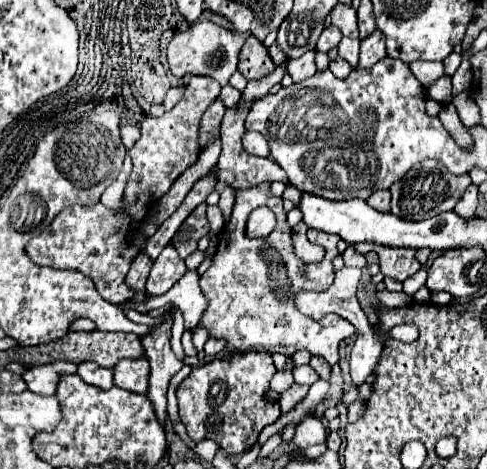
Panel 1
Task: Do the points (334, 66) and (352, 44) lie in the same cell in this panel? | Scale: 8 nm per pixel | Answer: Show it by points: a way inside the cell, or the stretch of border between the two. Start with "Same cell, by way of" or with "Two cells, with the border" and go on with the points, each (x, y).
Two cells, with the border (338, 56), (345, 59), (345, 61), (347, 61), (347, 63), (350, 63), (354, 68)

